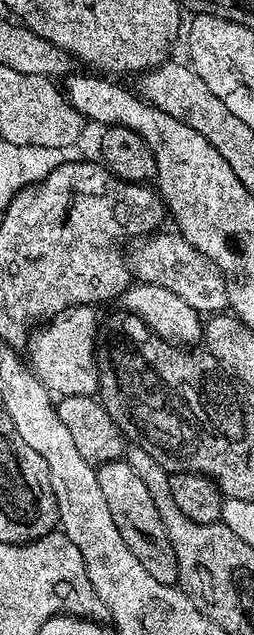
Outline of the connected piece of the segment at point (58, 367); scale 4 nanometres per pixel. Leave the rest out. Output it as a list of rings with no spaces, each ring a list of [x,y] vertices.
[[[88,305],[68,307],[31,332],[26,344],[27,362],[32,374],[53,396],[95,396],[100,390],[100,371],[96,368],[94,350],[96,315],[92,311],[95,310]]]

